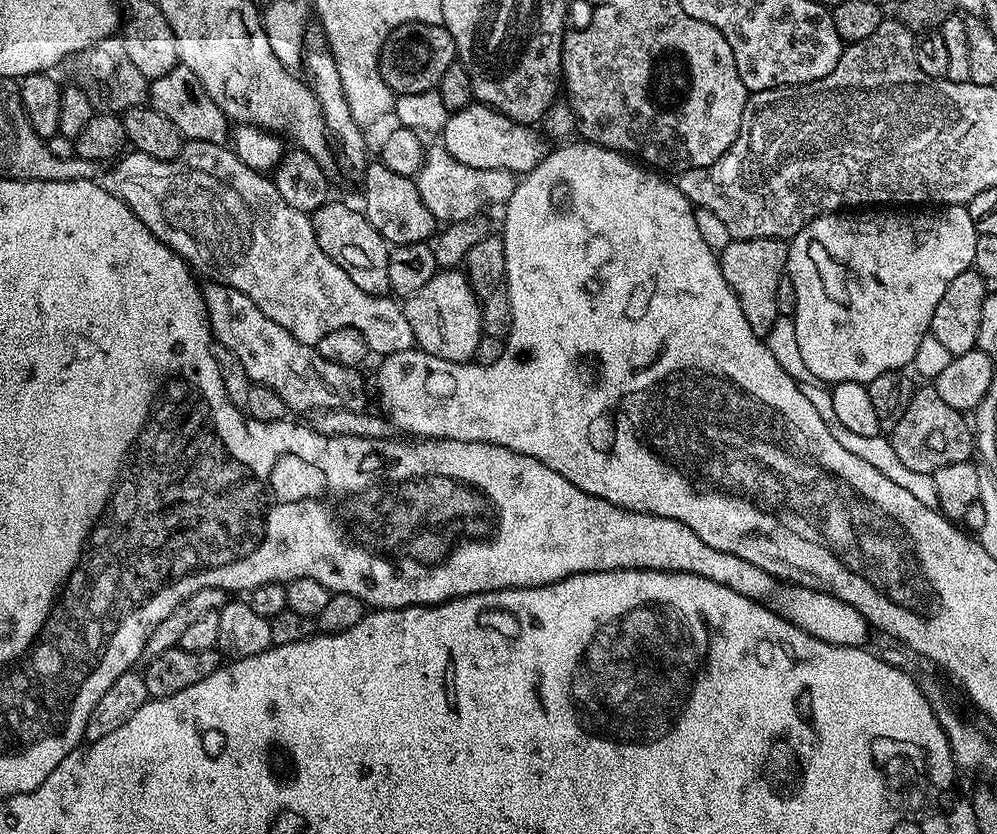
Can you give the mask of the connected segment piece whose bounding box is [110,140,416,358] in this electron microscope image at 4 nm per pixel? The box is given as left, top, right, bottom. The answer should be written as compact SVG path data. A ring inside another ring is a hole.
M193 140L185 143L180 155L172 160L150 158L150 154L132 150L121 155L114 167L111 191L128 203L130 210L162 243L174 249L197 273L205 272L208 278L242 290L266 318L278 322L282 330L290 330L298 342L315 346L330 330L353 328L366 338L369 353L377 352L380 358L410 350L416 344L403 307L391 295L371 296L362 290L318 246L309 213L288 205L286 198L278 194L275 179L246 166L231 147Z

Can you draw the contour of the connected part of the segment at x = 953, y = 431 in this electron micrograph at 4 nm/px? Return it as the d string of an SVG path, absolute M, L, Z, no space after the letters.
M935 386L917 387L910 398L910 406L906 406L906 414L898 421L898 426L890 429L890 439L894 446L894 454L902 458L902 463L910 466L910 470L919 472L934 473L942 470L942 466L954 466L954 462L966 462L972 460L974 456L974 428L966 421L965 413L954 410L954 406L949 406L940 395Z

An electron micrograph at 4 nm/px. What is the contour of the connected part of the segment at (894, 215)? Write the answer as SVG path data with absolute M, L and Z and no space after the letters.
M963 204L936 206L931 210L856 210L851 214L829 212L827 216L816 216L798 234L791 237L788 244L788 262L786 278L794 286L796 295L796 329L798 330L798 351L806 361L806 370L813 381L835 386L842 382L858 382L869 384L878 374L898 372L907 369L914 358L914 350L918 350L918 342L929 335L934 318L934 310L946 294L946 286L958 278L958 274L969 271L973 267L974 248L978 233L974 226L974 218L970 218L967 207Z

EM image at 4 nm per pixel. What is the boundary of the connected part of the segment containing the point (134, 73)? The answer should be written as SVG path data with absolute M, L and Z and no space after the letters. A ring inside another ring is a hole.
M113 34L102 38L86 50L78 50L69 56L62 65L67 83L78 86L86 98L90 98L93 109L111 110L123 114L129 108L141 107L148 100L148 81L134 66L134 61L126 55L126 46L119 35Z

